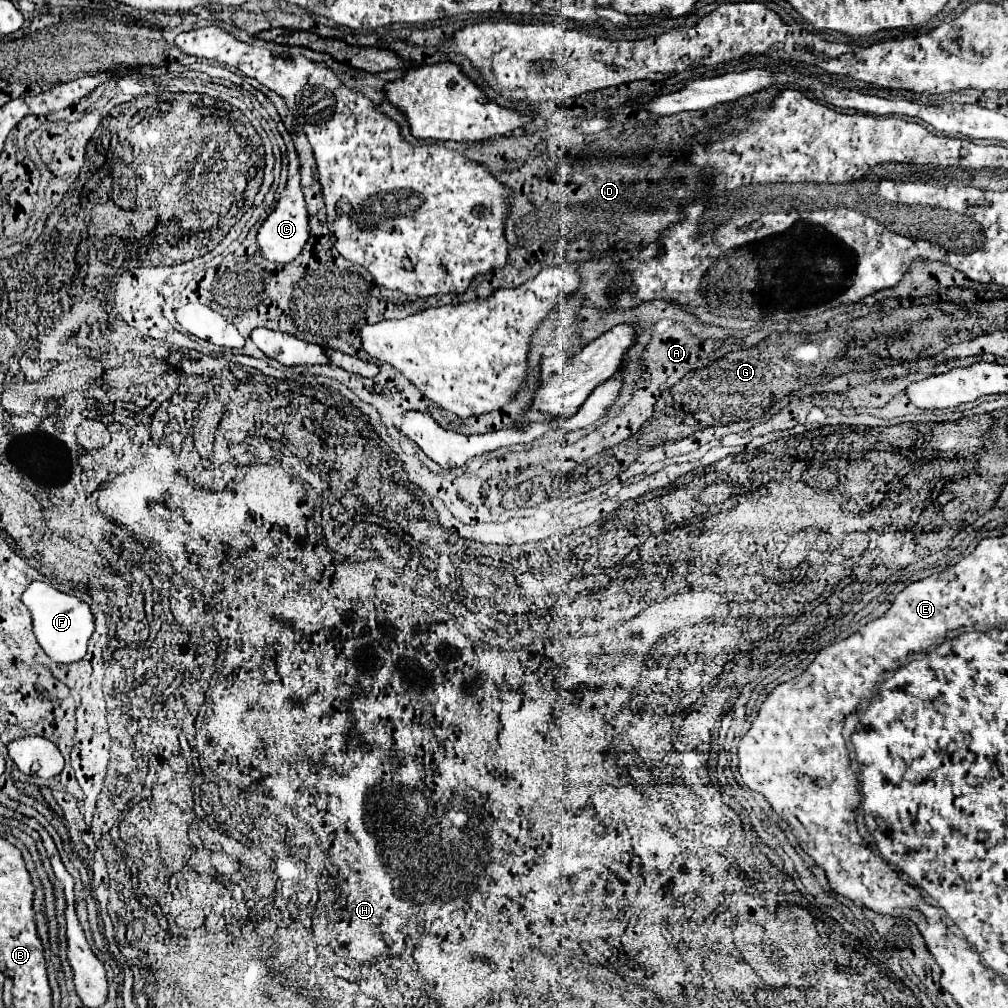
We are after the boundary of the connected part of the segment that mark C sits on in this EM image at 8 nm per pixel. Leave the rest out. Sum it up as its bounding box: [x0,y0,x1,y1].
[253,91,309,263]

